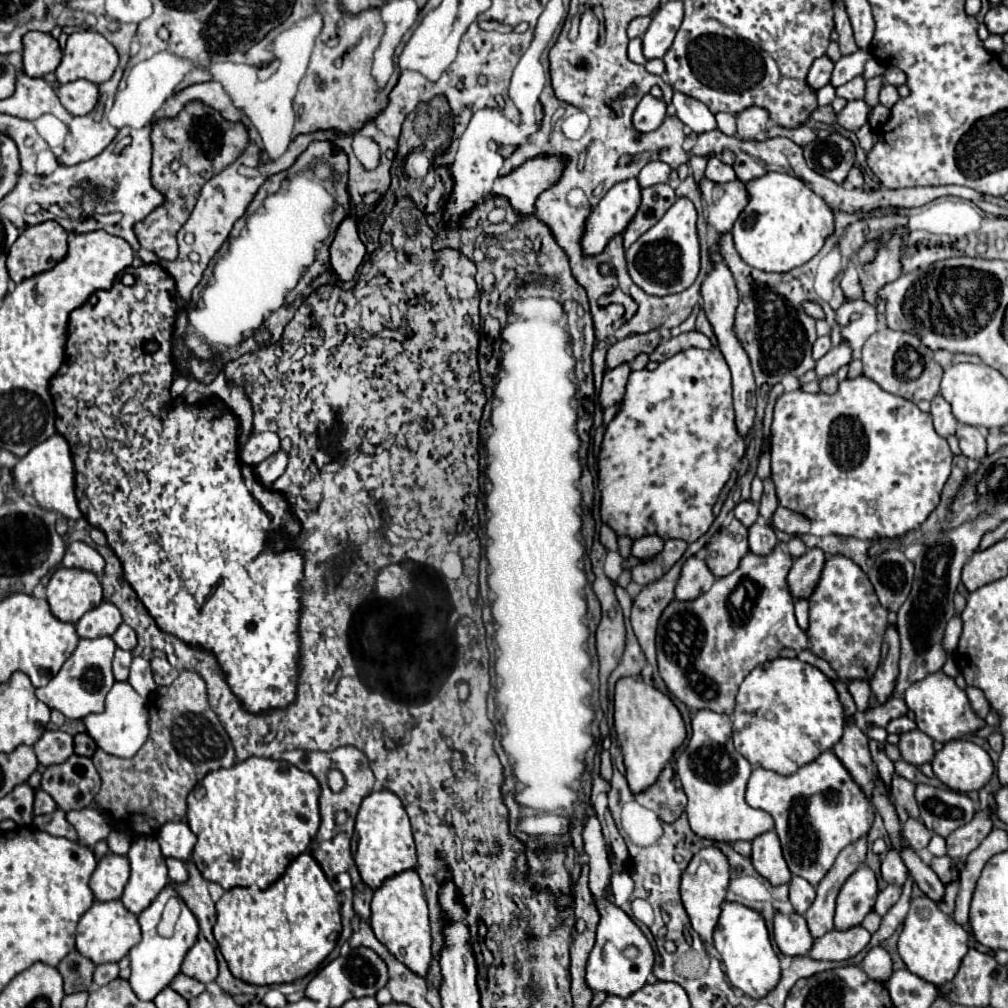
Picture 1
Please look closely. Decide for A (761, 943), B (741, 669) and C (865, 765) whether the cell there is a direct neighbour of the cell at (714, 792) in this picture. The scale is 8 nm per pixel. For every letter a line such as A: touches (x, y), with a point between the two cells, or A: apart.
A: apart
B: touches (712, 710)
C: apart

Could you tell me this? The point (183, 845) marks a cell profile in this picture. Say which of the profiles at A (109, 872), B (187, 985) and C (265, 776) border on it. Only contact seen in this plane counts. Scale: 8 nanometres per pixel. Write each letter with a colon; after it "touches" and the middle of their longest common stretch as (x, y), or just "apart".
A: apart
B: apart
C: touches (193, 834)

